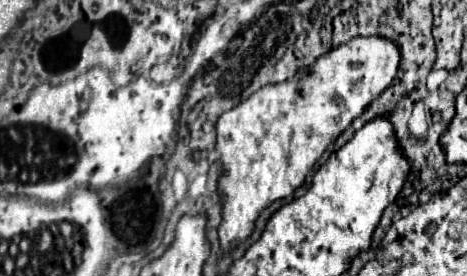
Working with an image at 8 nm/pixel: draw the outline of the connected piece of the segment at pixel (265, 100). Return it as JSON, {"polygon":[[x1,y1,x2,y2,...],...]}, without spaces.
{"polygon":[[357,36,327,54,319,56,311,68,297,72,293,78,267,84,253,92,245,102,231,108,217,120,217,152,223,162,223,176,219,178,219,192,223,194,223,222,219,226,221,248,227,252,231,244,245,240,253,228,259,212,271,202,291,196,305,180,313,164,337,140,337,136,377,98,395,78,399,70,399,46,383,36]]}

